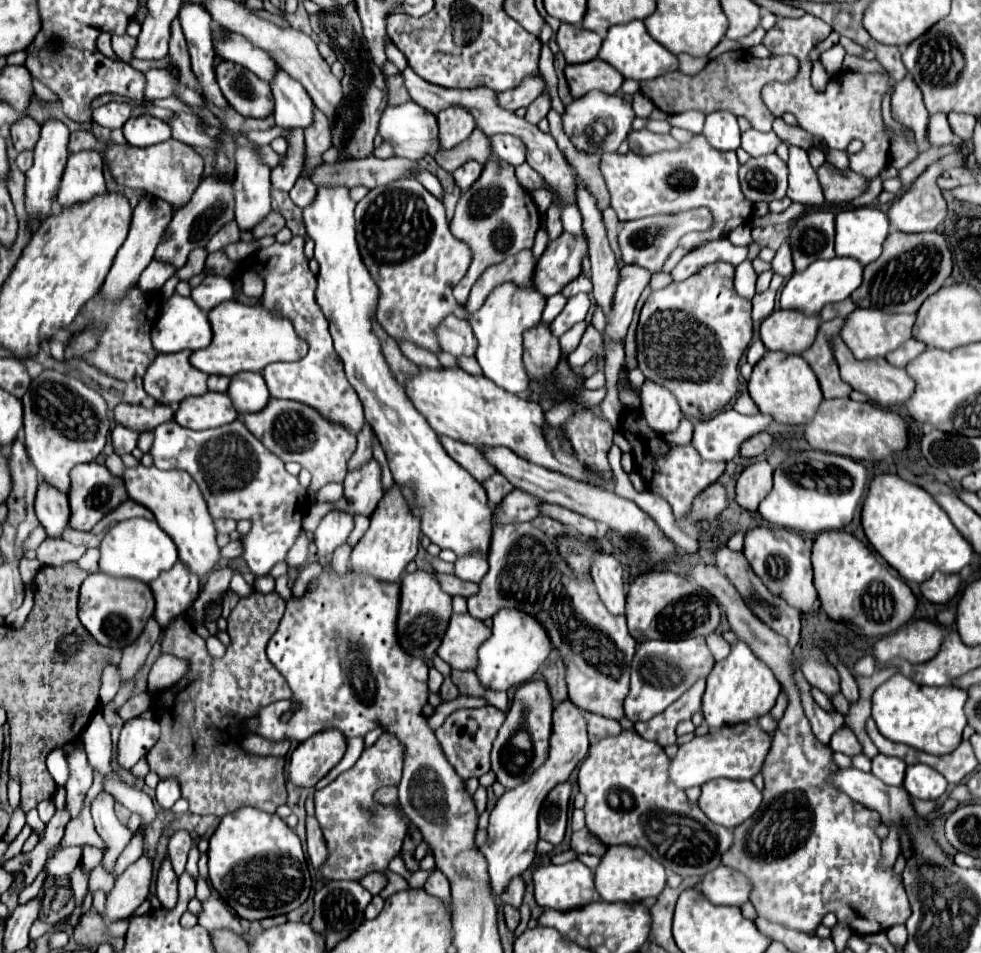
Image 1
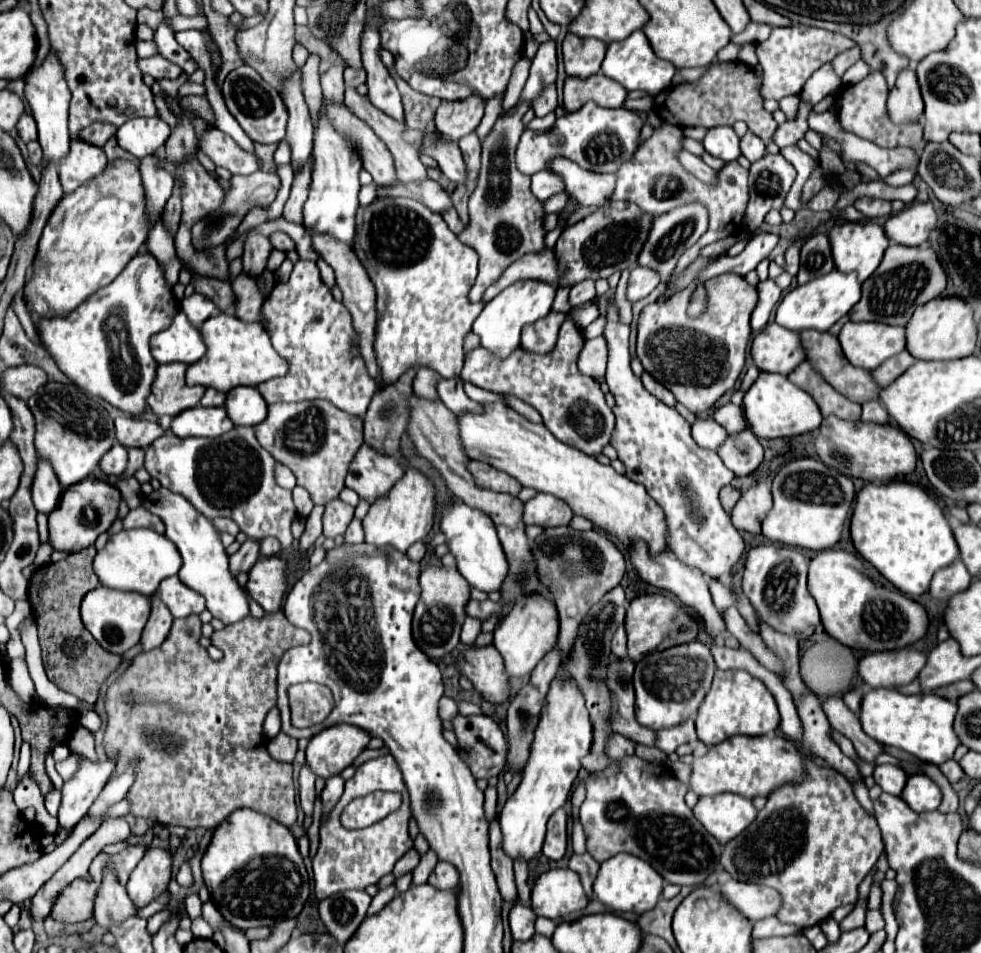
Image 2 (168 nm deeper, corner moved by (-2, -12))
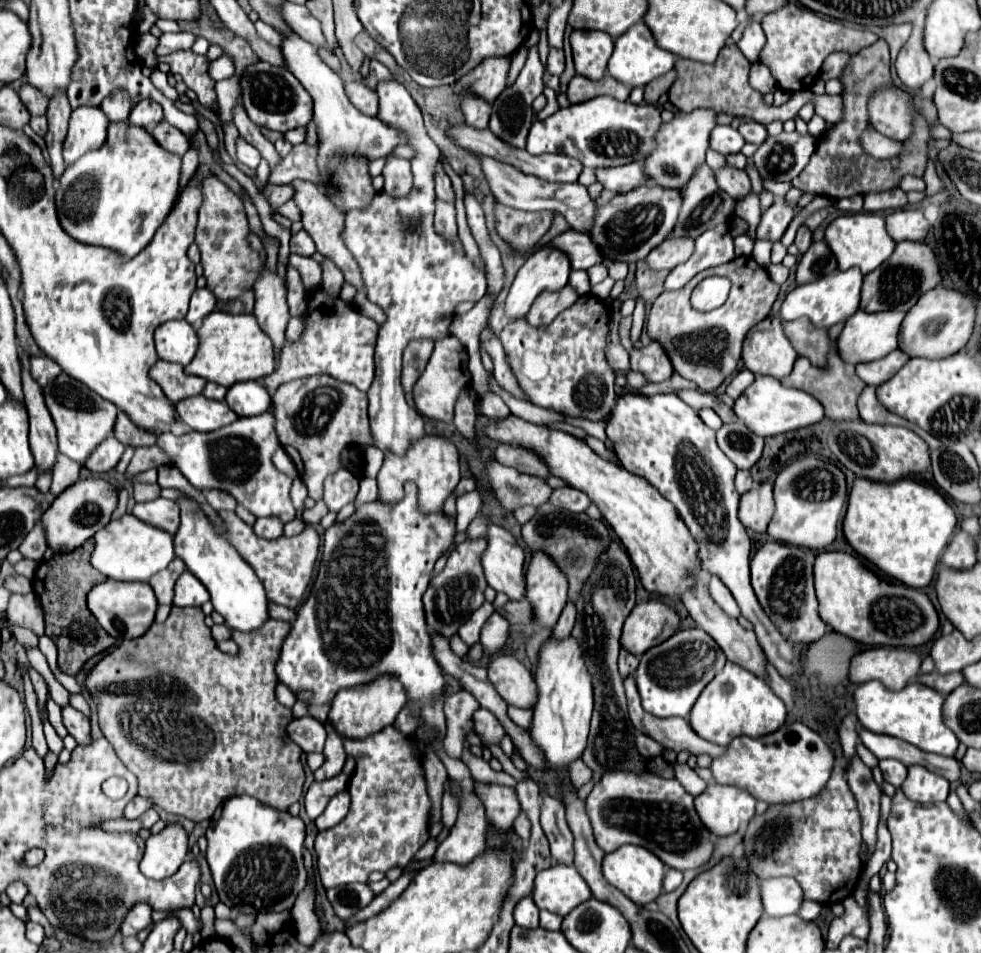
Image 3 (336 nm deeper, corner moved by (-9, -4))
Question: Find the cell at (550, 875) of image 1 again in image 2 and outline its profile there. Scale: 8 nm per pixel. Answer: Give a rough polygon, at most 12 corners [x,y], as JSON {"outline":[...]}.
{"outline":[[570,868],[538,876],[536,916],[562,920],[588,906],[580,876]]}

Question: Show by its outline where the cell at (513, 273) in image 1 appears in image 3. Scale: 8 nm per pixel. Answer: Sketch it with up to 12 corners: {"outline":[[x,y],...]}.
{"outline":[[573,228],[547,246],[567,254],[571,270],[587,270],[601,254]]}

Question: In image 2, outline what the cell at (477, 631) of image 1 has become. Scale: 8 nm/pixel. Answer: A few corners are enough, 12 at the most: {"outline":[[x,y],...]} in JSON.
{"outline":[[494,646],[466,650],[458,668],[490,704],[510,682]]}

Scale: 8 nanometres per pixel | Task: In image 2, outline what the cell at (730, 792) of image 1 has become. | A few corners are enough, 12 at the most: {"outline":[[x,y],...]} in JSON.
{"outline":[[702,796],[692,808],[720,842],[738,836],[756,818],[750,798]]}

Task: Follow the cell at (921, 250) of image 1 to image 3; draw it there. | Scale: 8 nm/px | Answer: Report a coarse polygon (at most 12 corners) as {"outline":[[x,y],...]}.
{"outline":[[897,242],[865,276],[859,308],[909,312],[941,282],[925,242]]}

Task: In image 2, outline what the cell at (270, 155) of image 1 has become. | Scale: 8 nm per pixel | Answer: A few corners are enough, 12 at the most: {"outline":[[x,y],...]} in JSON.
{"outline":[[210,126],[200,140],[216,166],[232,174],[258,170],[256,156]]}

